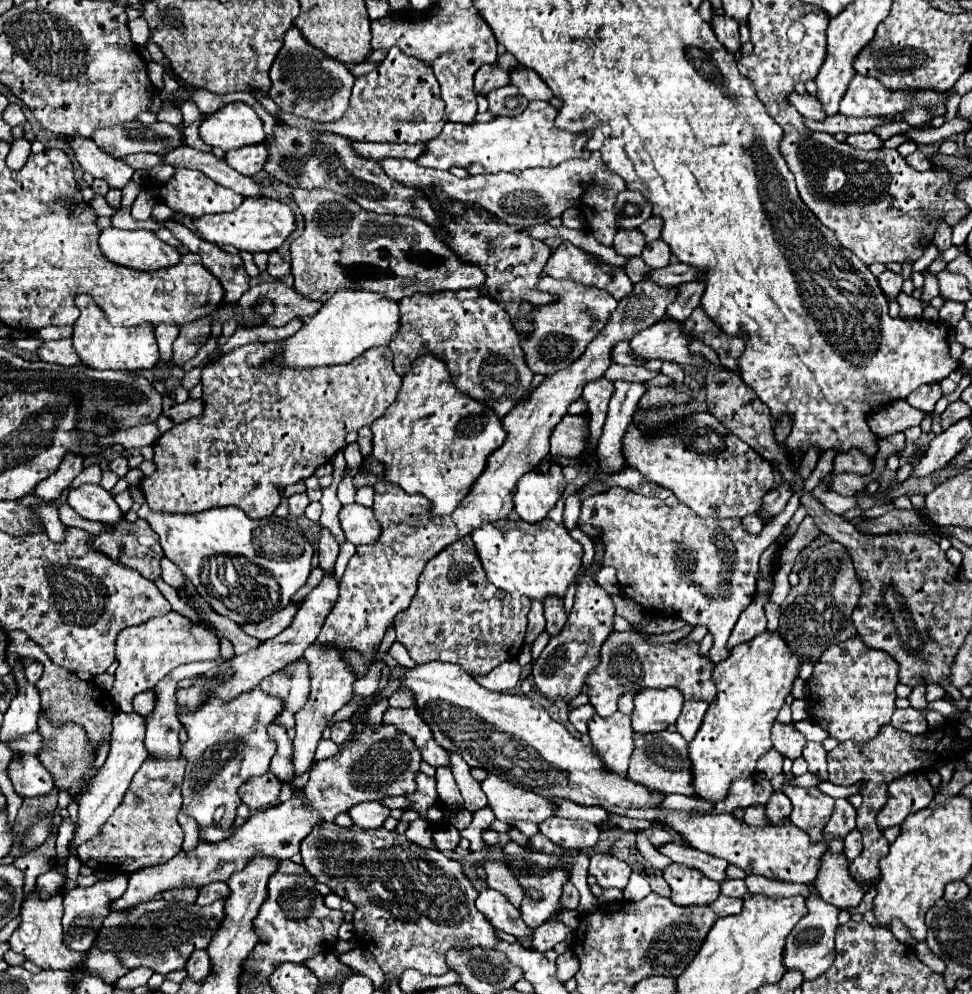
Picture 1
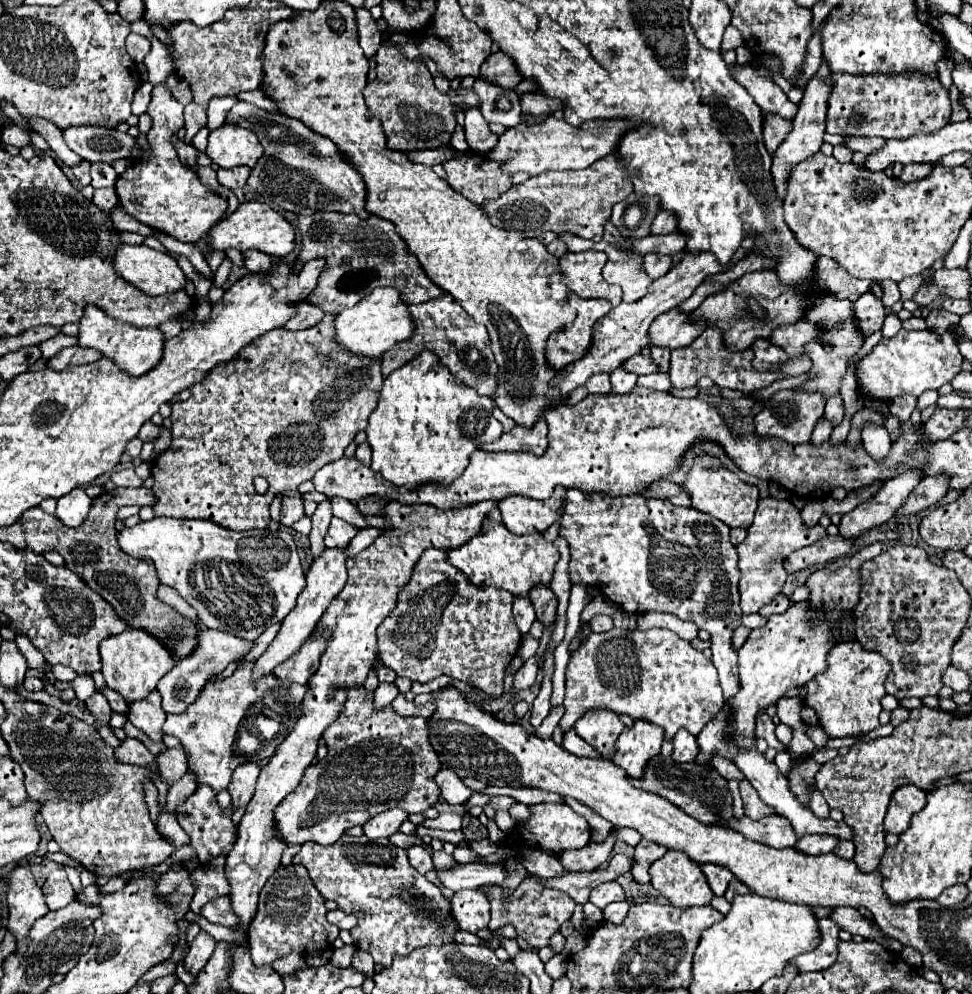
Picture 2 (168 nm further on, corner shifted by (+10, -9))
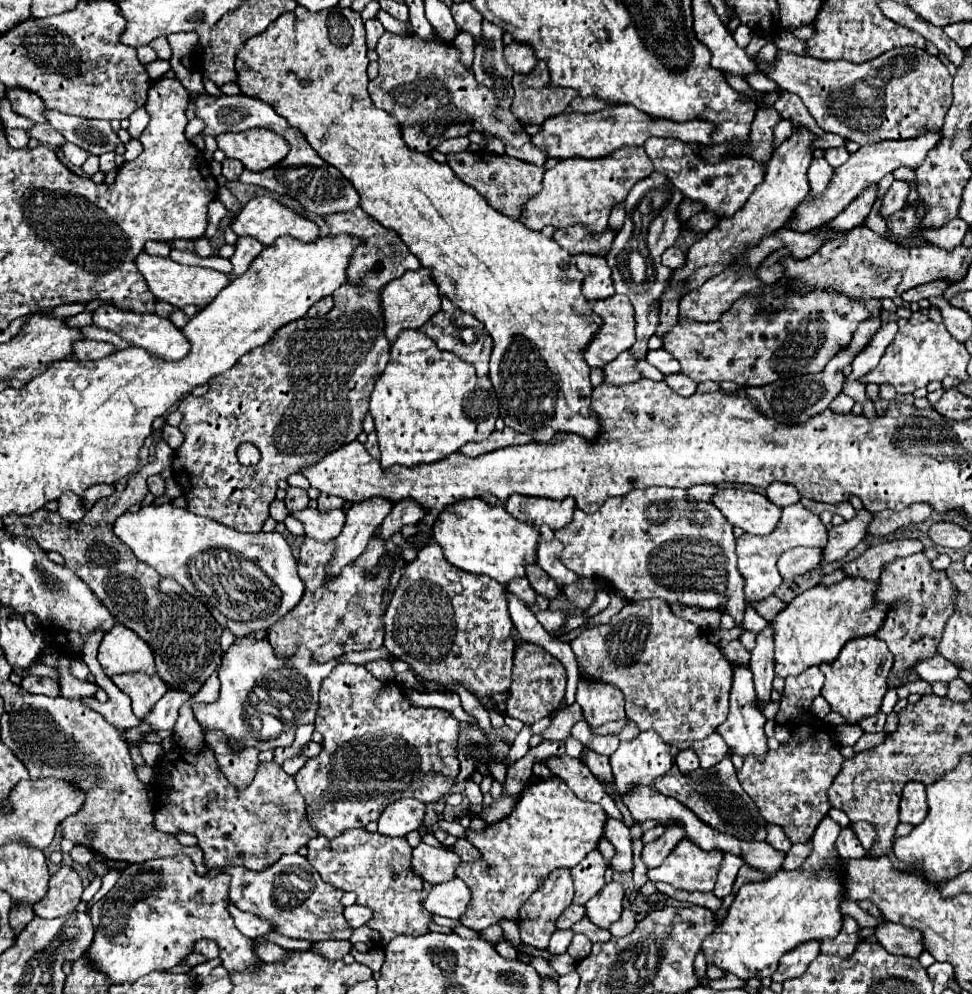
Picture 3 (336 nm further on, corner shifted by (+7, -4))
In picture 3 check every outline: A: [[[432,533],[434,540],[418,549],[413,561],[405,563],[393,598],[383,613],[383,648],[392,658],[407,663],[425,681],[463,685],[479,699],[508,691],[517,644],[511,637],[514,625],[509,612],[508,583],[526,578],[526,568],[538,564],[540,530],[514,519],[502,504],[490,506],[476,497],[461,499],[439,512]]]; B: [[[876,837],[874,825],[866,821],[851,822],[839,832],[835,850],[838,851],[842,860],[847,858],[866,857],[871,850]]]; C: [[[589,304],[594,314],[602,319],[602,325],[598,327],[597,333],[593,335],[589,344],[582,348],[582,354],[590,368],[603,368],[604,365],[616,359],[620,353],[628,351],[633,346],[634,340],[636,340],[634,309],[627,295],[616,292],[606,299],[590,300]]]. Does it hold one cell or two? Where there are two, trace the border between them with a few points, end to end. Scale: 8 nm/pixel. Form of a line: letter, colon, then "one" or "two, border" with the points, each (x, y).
A: two, border (434, 540), (441, 553), (455, 566), (469, 573), (488, 575), (507, 585)
B: two, border (850, 826), (852, 833), (867, 852)
C: one

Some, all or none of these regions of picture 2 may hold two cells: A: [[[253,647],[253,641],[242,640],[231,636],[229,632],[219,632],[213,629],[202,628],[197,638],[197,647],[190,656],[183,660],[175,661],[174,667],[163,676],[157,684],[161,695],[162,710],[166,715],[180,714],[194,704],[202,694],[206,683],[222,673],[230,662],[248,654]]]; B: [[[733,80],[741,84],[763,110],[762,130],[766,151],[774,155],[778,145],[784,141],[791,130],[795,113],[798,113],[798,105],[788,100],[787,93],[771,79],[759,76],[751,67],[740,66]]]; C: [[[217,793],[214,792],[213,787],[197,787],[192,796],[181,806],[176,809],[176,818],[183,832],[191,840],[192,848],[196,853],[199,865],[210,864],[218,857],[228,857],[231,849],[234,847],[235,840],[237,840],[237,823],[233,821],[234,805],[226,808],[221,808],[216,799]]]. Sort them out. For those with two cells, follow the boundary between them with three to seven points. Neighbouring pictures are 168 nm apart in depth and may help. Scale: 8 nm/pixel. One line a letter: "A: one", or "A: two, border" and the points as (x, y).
A: one
B: two, border (763, 113), (773, 112), (790, 121)
C: one

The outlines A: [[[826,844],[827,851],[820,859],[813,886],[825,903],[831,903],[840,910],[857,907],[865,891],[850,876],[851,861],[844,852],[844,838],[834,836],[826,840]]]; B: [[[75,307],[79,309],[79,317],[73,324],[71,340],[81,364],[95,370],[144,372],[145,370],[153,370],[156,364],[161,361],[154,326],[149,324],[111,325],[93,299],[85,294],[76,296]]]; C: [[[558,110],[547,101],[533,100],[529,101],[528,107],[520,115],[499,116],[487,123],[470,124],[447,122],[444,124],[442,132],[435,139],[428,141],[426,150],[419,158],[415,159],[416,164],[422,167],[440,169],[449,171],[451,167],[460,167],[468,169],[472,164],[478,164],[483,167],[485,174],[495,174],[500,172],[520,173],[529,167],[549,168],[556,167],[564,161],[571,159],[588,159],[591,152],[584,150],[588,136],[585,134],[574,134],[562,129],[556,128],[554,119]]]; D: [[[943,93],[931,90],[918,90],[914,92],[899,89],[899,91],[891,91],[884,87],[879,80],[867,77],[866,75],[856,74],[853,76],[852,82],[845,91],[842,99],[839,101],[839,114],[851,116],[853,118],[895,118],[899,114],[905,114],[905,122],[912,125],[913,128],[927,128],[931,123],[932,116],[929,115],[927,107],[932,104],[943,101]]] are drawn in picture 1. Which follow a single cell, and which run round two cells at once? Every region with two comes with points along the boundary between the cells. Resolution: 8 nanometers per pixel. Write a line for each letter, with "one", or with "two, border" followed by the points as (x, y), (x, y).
A: one
B: one
C: one
D: one

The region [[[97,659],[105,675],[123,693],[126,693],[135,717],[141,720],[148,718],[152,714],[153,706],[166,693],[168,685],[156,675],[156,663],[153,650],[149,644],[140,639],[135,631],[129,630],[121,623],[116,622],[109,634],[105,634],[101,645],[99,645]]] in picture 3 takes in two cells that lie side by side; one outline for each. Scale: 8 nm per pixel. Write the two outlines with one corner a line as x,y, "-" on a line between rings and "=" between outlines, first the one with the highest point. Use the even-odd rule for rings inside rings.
119,622
105,634
98,650
98,662
109,678
119,674
156,674
155,656
149,644
=
119,674
110,677
110,681
123,693
126,693
135,717
141,720
152,714
153,706
166,693
168,685
159,675

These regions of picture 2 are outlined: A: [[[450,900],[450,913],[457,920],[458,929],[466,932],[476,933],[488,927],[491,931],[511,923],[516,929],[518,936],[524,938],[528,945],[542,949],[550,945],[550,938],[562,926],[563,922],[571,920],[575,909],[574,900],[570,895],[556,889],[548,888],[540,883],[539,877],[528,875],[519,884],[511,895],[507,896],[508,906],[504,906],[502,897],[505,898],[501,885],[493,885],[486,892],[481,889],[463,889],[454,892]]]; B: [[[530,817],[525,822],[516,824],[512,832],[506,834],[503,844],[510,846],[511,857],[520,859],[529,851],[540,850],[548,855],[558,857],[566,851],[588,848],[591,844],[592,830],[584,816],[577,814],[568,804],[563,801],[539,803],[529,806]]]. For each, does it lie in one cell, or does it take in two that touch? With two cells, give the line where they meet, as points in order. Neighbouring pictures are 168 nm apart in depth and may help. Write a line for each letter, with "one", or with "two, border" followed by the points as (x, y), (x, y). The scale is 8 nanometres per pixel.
A: two, border (487, 892), (486, 897), (490, 904), (490, 920), (487, 926)
B: one

